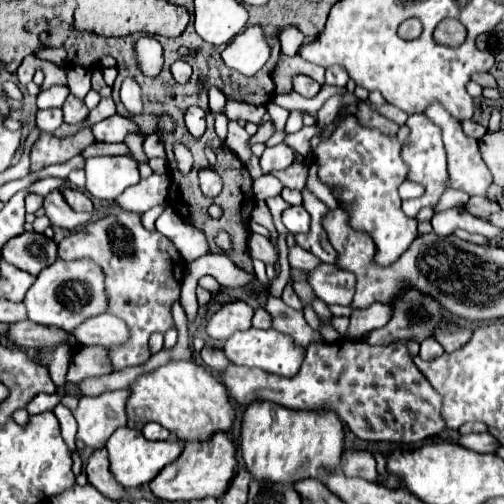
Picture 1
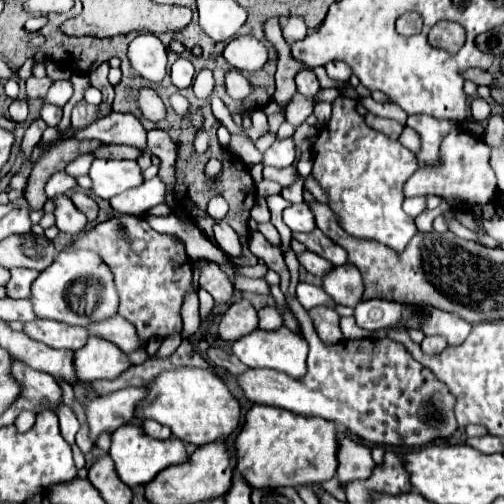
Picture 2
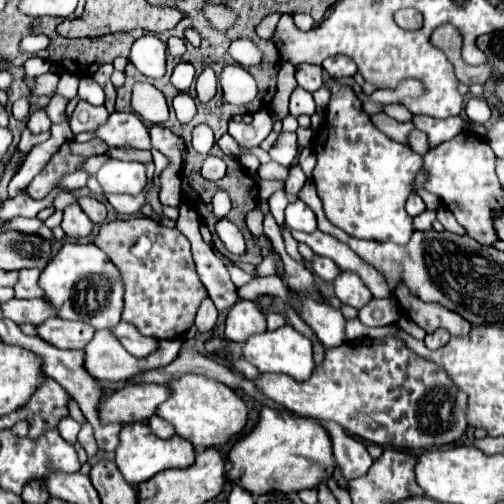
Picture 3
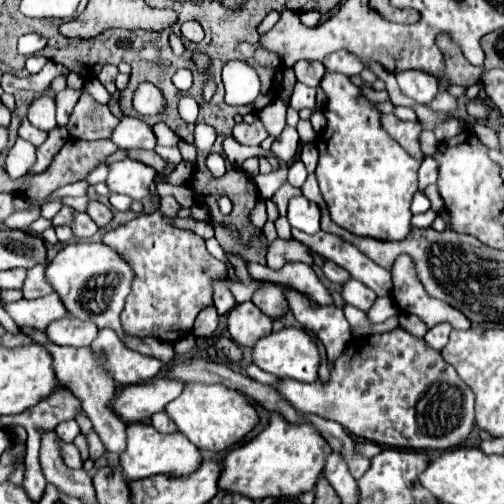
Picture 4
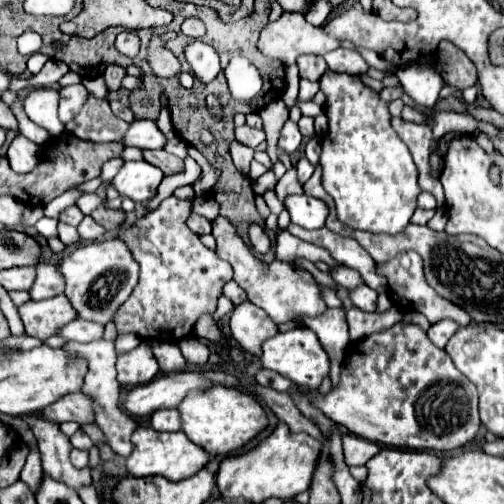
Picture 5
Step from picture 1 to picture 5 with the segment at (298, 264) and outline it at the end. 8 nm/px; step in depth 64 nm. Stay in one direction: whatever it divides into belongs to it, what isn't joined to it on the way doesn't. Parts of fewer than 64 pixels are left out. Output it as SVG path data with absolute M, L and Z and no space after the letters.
M344 266L332 268L332 270L330 270L330 276L336 280L336 284L340 284L340 286L344 286L344 288L348 288L348 290L362 284L360 274L354 272L354 270L350 270L350 268L344 268Z

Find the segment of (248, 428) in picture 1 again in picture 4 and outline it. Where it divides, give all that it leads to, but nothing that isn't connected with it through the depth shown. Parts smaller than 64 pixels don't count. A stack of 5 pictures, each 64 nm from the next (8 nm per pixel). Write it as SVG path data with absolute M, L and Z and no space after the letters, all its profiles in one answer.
M272 414L268 426L248 444L234 448L224 458L220 488L240 492L252 500L266 496L300 496L314 490L320 476L324 476L326 458L332 452L328 442L312 428L312 424L290 424Z

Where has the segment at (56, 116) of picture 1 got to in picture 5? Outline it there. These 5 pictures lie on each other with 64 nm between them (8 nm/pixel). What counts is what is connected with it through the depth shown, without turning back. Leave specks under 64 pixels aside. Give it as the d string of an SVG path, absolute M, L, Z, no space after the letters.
M82 84L60 88L60 122L62 124L70 122L80 112L82 104L86 102L86 96L88 96L88 90Z

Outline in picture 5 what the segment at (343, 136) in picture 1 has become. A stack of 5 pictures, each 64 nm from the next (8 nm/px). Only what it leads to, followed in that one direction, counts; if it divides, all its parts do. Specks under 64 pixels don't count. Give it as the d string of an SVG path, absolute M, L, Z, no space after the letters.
M326 70L320 78L320 90L326 94L324 112L328 116L328 134L322 138L322 186L334 198L336 218L348 228L372 232L372 234L400 234L410 224L410 218L416 210L416 196L420 194L418 186L418 168L398 138L398 134L390 126L390 112L386 102L378 98L378 94L366 88L358 76L336 74Z

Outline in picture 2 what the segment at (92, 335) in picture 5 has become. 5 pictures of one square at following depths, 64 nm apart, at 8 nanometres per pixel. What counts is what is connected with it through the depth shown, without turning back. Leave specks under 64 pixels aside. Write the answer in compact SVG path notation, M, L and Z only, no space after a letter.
M34 320L24 324L24 334L50 348L78 350L86 344L86 328L68 326L54 320Z

